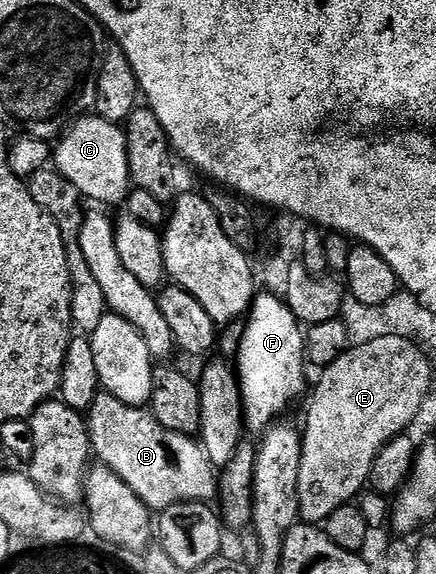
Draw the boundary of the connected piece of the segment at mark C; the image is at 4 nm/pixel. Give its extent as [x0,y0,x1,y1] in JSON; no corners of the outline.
[54,114,130,205]

